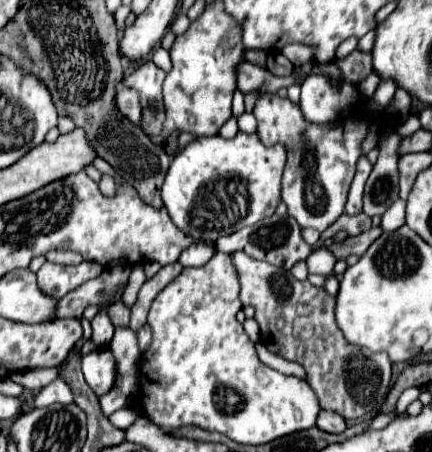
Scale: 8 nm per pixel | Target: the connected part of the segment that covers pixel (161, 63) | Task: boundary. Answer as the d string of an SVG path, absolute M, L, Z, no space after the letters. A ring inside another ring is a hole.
M156 47L152 51L152 61L162 69L162 71L170 71L170 55L168 51L164 51L162 47Z

